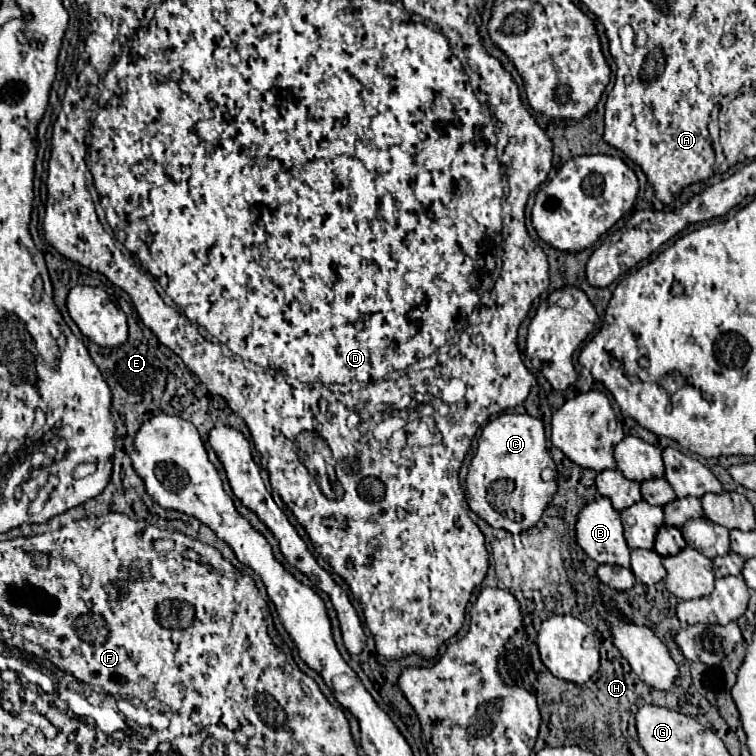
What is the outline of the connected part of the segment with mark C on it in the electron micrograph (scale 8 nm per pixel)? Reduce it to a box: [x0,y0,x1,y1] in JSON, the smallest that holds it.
[466,414,557,534]

